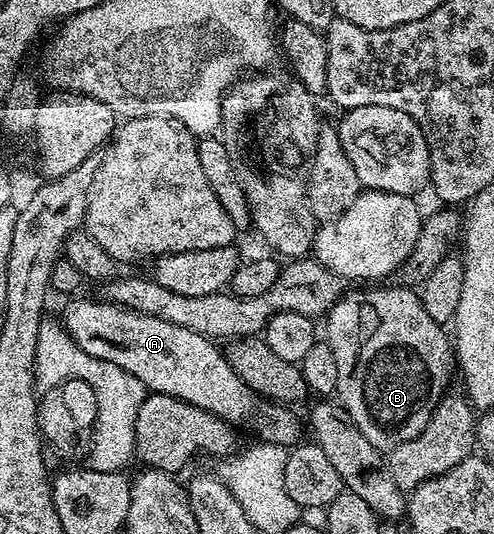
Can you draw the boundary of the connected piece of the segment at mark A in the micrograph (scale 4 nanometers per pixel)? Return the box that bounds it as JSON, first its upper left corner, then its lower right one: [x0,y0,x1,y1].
[64,301,299,446]

